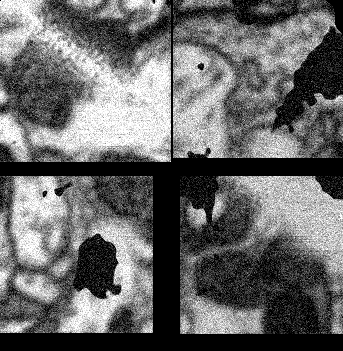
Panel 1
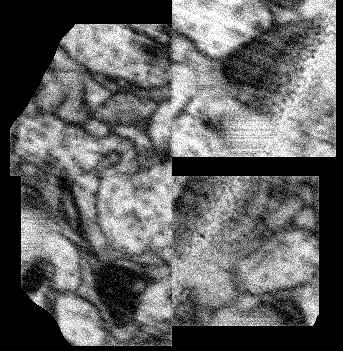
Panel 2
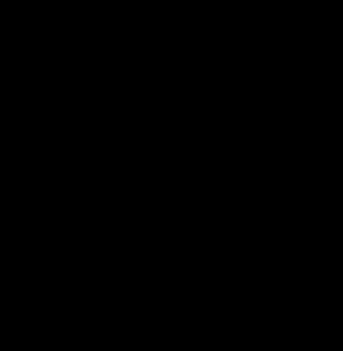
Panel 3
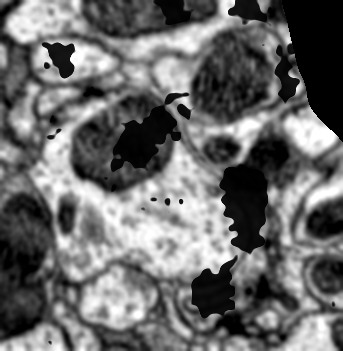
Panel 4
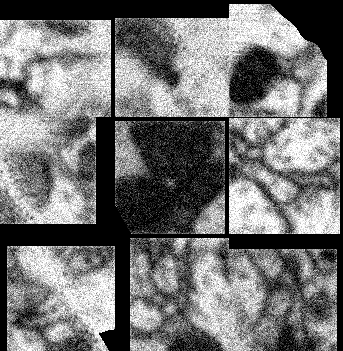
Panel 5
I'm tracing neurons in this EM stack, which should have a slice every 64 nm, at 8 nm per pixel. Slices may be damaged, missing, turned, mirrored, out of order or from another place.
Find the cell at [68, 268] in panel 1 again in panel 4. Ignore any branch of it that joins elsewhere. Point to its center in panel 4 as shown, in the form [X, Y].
[49, 100]

